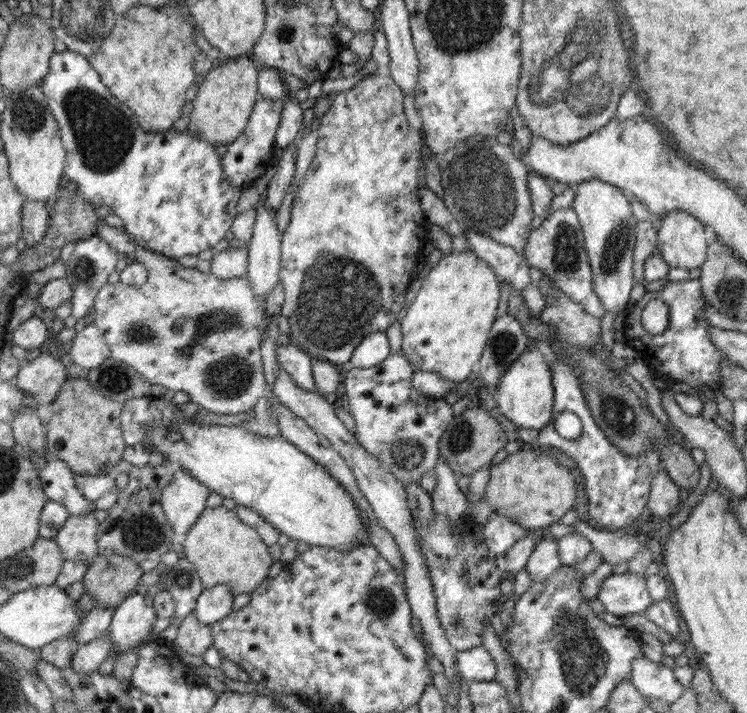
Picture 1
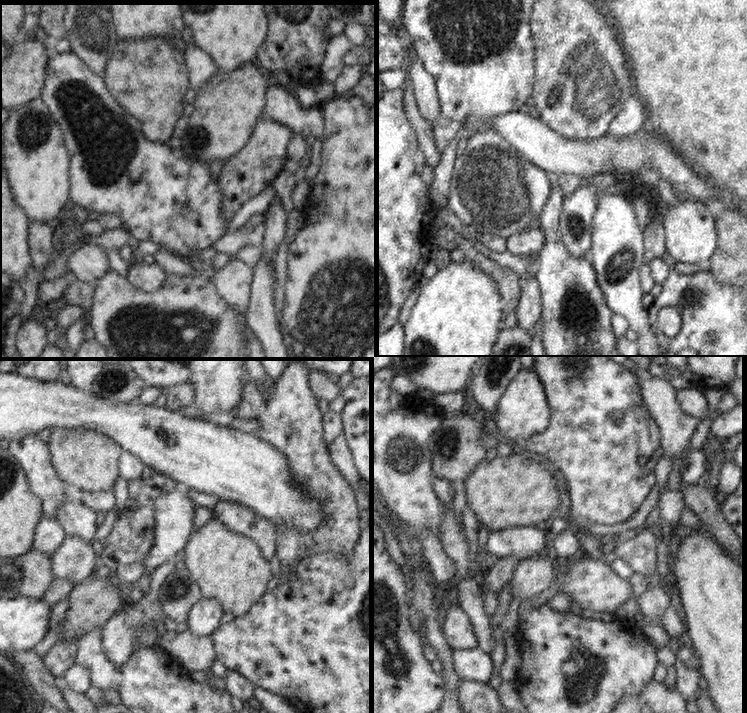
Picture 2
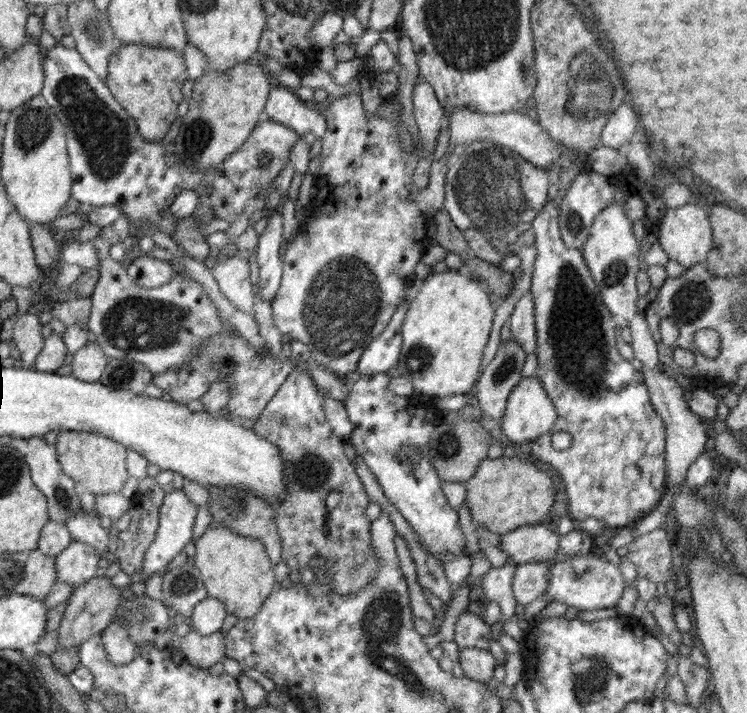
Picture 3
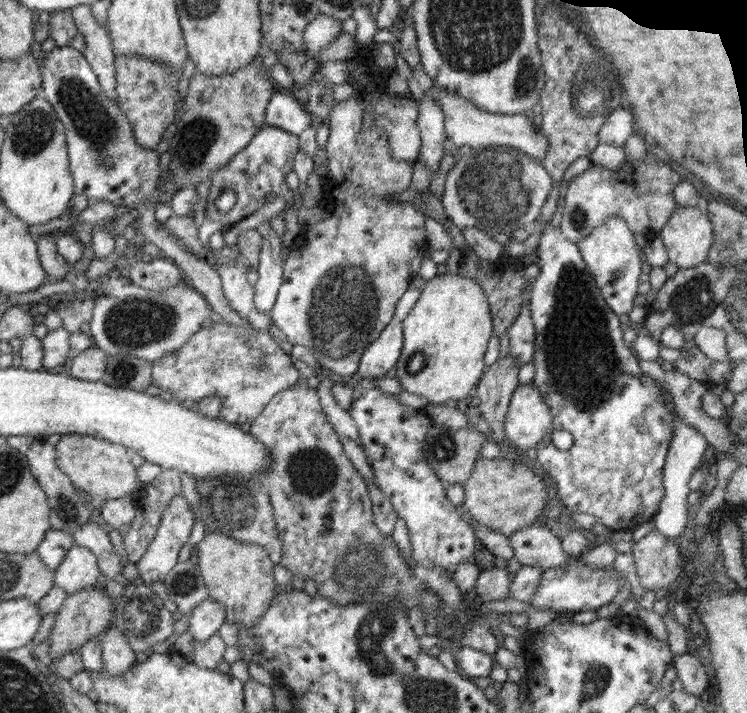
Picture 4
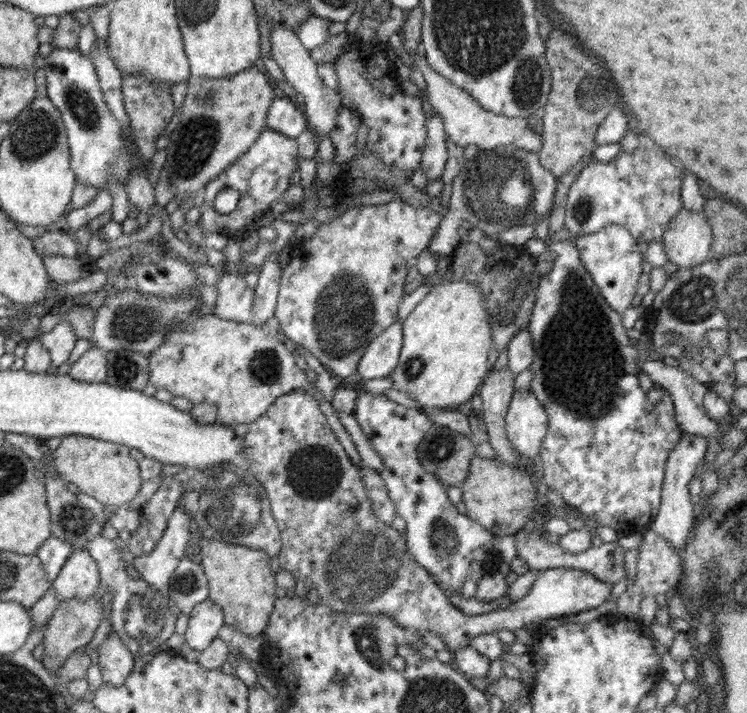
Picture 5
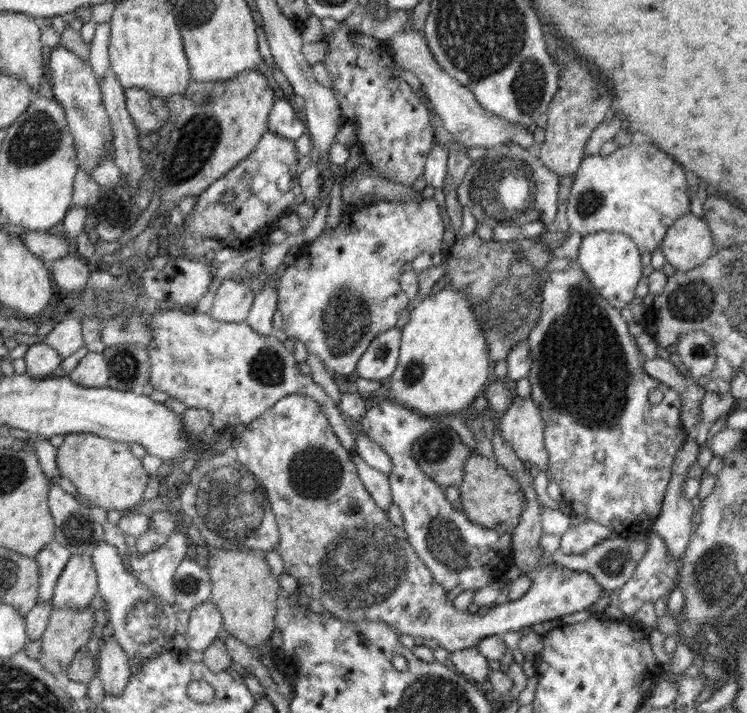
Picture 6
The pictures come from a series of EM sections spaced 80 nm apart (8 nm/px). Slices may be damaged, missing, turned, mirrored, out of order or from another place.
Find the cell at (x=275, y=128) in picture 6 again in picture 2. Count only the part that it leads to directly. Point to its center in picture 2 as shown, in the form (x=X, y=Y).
(x=280, y=107)

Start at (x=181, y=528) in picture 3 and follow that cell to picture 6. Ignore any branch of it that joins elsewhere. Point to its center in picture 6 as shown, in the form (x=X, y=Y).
(x=156, y=570)

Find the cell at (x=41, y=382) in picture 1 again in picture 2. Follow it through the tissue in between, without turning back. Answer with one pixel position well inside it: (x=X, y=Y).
(x=44, y=366)

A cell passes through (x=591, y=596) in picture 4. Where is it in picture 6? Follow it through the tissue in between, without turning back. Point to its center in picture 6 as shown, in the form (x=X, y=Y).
(x=341, y=547)

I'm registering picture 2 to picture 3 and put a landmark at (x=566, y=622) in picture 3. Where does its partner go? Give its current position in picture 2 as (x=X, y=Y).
(x=561, y=622)

